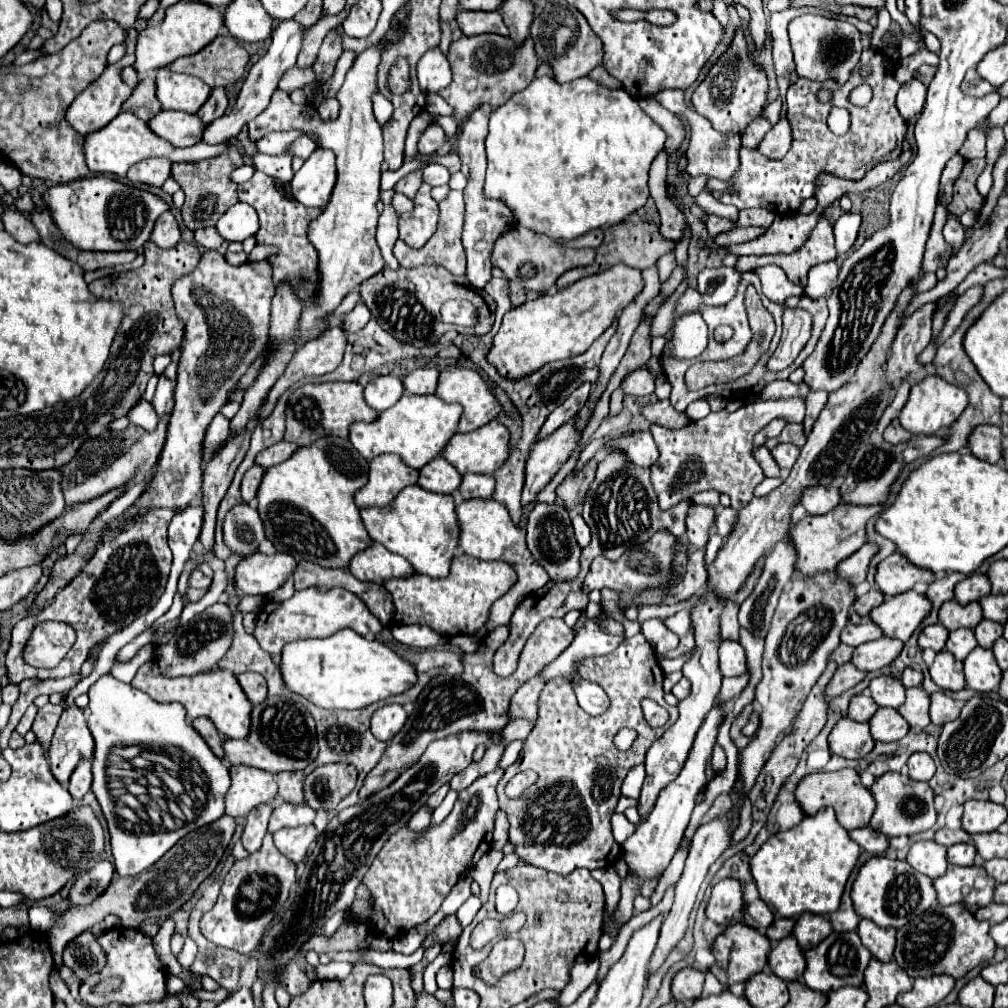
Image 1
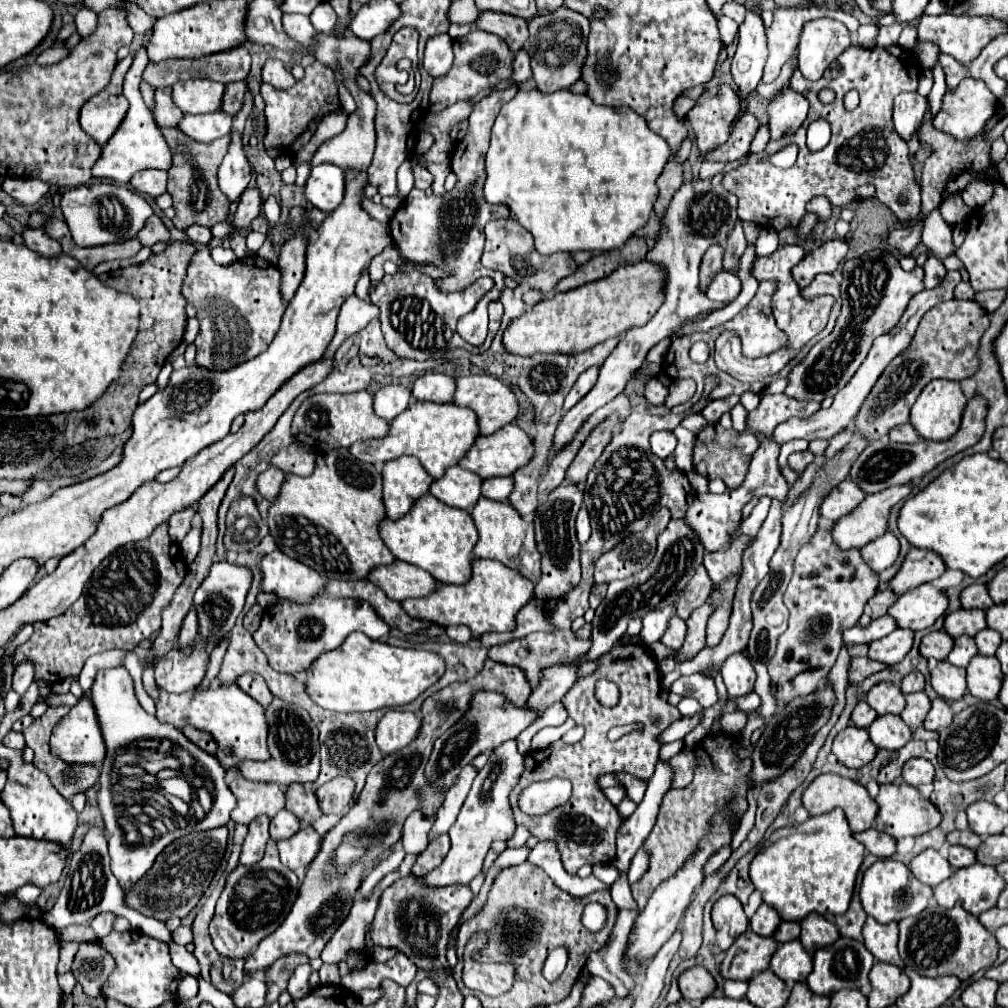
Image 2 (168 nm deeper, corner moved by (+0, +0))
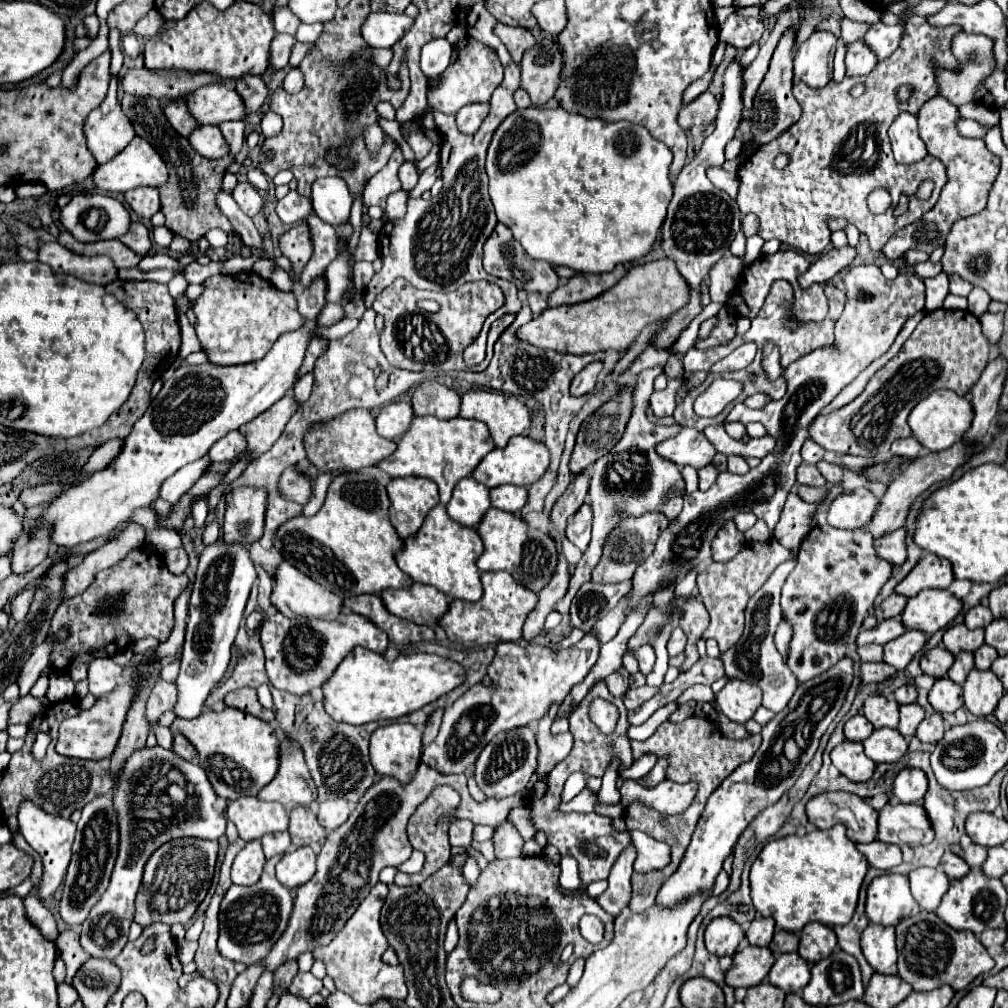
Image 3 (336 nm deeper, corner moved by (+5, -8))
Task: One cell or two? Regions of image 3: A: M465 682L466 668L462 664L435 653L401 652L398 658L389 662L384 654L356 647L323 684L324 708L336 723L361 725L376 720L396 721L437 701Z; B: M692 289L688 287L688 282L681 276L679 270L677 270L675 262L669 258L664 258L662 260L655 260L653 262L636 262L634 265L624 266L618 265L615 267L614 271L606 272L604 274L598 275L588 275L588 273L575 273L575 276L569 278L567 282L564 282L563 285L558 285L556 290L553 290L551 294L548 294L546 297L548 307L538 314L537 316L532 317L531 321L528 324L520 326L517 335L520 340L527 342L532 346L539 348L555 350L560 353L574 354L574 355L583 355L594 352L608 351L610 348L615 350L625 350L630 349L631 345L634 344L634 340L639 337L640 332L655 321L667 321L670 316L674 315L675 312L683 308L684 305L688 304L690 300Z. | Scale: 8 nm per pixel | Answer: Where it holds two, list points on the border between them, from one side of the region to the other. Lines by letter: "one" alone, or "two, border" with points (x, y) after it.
A: one
B: two, border (627, 266), (622, 276), (596, 297), (578, 303), (547, 307)

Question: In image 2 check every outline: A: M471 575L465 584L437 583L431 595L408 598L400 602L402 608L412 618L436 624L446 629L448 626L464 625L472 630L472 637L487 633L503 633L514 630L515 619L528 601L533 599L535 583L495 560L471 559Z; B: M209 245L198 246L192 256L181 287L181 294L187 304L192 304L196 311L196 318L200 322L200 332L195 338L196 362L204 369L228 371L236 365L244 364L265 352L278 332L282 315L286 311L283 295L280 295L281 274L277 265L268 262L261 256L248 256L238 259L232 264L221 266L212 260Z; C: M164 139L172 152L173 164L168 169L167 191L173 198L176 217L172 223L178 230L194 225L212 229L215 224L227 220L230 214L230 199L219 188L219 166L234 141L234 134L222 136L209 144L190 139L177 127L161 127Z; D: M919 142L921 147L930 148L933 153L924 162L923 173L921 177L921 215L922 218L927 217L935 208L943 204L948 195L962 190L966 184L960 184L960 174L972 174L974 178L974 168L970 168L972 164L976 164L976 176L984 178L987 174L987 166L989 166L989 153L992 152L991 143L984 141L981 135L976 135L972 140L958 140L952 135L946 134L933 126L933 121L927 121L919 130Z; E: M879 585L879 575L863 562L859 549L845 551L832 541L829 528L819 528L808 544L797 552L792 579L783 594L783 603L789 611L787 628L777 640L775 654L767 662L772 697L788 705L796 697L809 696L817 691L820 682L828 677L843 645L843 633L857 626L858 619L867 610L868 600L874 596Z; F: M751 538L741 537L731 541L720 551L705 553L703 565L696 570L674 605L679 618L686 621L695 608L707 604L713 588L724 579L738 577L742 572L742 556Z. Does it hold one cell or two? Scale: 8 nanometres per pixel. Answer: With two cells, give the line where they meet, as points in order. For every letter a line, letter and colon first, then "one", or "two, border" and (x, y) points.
A: one
B: one
C: one
D: one
E: one
F: two, border (702, 565), (705, 567), (714, 587)

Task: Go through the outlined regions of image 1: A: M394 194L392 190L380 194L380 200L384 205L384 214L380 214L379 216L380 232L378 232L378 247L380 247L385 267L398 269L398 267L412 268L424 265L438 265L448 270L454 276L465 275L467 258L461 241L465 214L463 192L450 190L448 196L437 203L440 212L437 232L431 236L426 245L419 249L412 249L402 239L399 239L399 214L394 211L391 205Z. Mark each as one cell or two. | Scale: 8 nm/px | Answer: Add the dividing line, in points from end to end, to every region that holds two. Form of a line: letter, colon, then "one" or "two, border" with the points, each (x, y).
A: two, border (399, 239), (392, 248), (392, 255), (399, 266)

